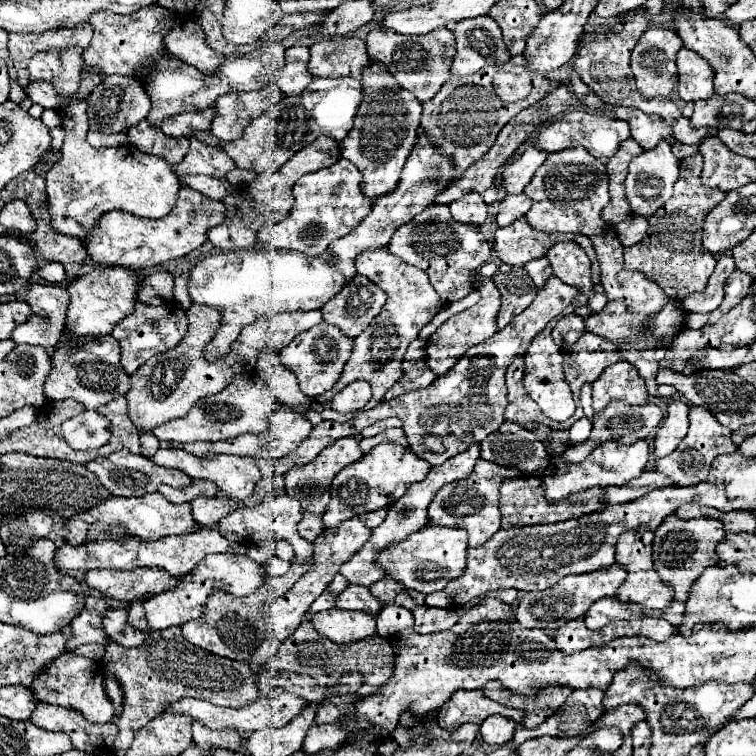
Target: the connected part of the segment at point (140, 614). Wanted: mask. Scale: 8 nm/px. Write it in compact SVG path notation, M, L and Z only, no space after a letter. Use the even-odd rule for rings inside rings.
M132 601L132 609L128 613L128 625L134 627L134 629L140 629L140 631L146 631L148 625L146 625L146 619L144 619L144 611L142 611L142 601Z

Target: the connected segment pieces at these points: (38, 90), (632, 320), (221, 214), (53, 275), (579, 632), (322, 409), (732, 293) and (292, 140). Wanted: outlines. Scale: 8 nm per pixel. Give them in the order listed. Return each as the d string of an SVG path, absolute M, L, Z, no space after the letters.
M32 83L26 87L26 93L32 103L40 103L42 107L48 107L48 109L64 109L70 101L70 99L60 99L54 87L48 83Z
M582 147L550 153L550 157L542 163L532 181L526 185L524 193L534 201L530 211L526 213L526 219L530 225L534 225L534 229L546 233L574 231L594 241L608 305L586 319L586 329L612 343L630 341L630 337L638 337L642 329L650 329L654 313L658 313L662 305L668 305L674 299L666 297L666 293L662 293L662 289L658 289L658 285L654 285L654 281L650 281L650 277L646 277L644 273L638 273L636 269L626 269L622 265L624 245L620 243L616 231L612 231L600 217L600 211L610 201L606 165L596 157L590 157L590 153L586 153L586 149Z
M182 187L178 201L176 201L176 207L162 219L134 217L132 213L126 213L126 211L104 213L98 219L98 225L94 225L94 229L90 229L90 235L84 239L84 247L86 247L88 255L92 257L92 261L102 267L118 265L118 267L126 267L126 269L152 269L160 263L184 257L184 255L200 249L202 243L206 241L206 231L220 225L224 219L226 219L226 209L224 209L222 201L214 201L214 199L202 195L200 191L194 191L190 187Z
M46 263L42 269L40 269L40 277L46 281L46 283L52 283L52 285L62 285L66 283L66 271L60 263Z
M566 623L564 627L560 627L554 635L556 647L564 653L576 653L582 651L590 645L600 645L600 633L598 631L590 631L584 625L582 627L574 627L574 623Z
M386 247L378 249L378 251L360 253L356 257L356 269L358 269L360 275L368 277L380 289L384 289L388 293L388 301L382 307L382 313L376 317L374 325L370 325L370 329L366 329L366 333L362 333L362 337L358 337L358 341L354 341L352 355L350 355L348 363L344 365L342 377L338 379L334 389L312 399L312 409L316 413L320 413L322 419L334 421L334 423L344 423L348 419L344 415L336 415L334 411L330 411L328 401L332 399L332 395L336 395L346 385L350 385L358 379L364 379L372 385L372 397L370 397L366 409L376 407L382 401L384 393L400 379L400 375L402 375L400 363L404 359L404 353L406 353L410 341L414 341L418 337L420 329L426 323L430 323L432 317L442 309L442 301L440 301L438 293L434 291L434 287L430 285L426 273L422 269L416 269L416 267L402 263L398 257L388 253Z
M736 269L736 271L728 277L728 281L726 281L726 285L724 285L724 301L722 301L722 305L708 315L708 325L714 325L714 321L718 321L724 313L728 313L734 305L738 305L738 301L742 301L742 297L746 297L748 287L750 287L752 281L754 281L754 279L752 279L748 273Z
M314 77L312 83L300 95L282 97L278 105L274 105L272 109L250 121L240 139L232 143L218 143L218 139L214 139L210 131L196 133L196 137L210 145L220 145L226 153L230 153L230 157L240 169L250 169L254 173L272 173L278 171L294 153L304 149L316 137L326 135L340 143L350 133L360 103L362 103L362 85L358 79Z

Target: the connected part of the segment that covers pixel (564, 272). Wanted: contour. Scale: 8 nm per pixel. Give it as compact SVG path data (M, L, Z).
M560 241L550 247L546 257L556 277L560 277L566 285L578 287L582 291L578 303L586 305L588 299L594 295L592 291L594 283L592 283L590 259L586 257L584 249L576 241Z

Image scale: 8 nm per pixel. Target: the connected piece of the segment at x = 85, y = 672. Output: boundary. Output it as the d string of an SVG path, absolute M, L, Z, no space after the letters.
M64 653L48 663L42 673L34 675L34 683L30 689L34 691L38 701L78 709L92 723L108 723L114 717L114 705L104 689L104 675L92 659Z

